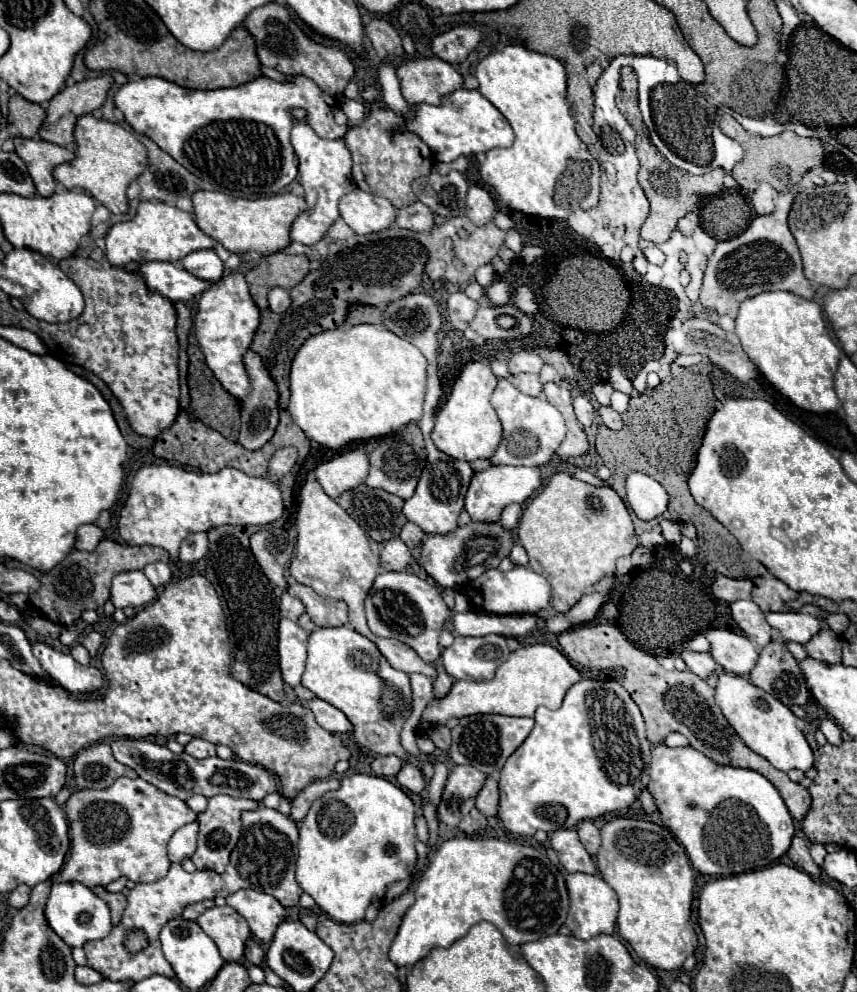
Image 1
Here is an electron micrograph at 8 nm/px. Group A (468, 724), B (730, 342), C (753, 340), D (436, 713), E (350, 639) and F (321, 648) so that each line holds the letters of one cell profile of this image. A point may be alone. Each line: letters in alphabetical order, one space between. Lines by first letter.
A
B
C
D
E F

